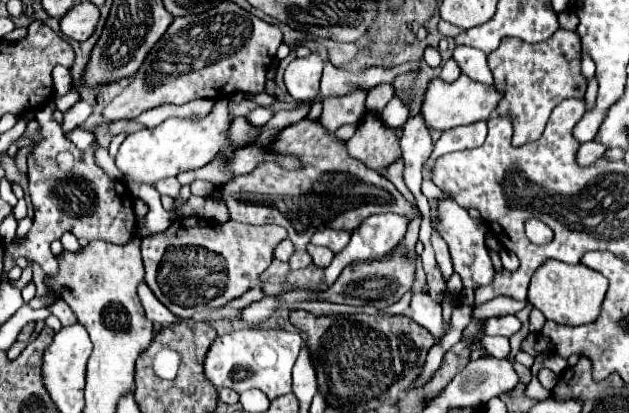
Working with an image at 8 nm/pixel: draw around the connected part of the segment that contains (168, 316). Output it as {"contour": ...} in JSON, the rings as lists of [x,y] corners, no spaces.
{"contour":[[[141,283],[139,285],[139,299],[141,299],[141,305],[145,309],[145,315],[149,321],[153,323],[159,323],[159,325],[171,325],[171,323],[177,323],[179,319],[153,295],[153,291]]]}

